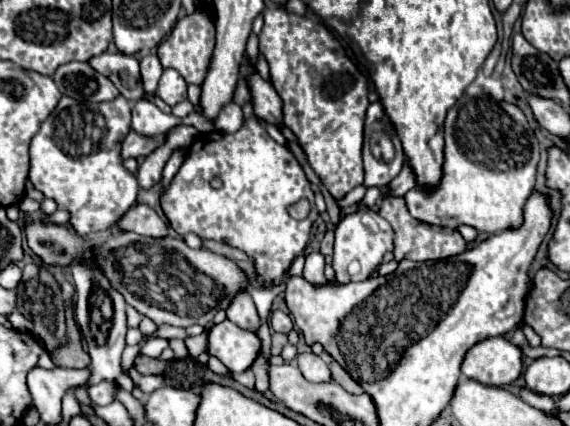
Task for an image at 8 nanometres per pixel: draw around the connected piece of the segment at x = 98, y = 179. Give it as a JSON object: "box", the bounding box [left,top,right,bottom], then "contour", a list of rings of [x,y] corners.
{"box":[30,95,138,235],"contour":[[[118,95],[114,101],[104,101],[104,103],[98,103],[98,105],[86,105],[82,101],[74,101],[72,97],[62,97],[60,103],[56,105],[56,109],[48,115],[48,119],[42,123],[38,135],[32,139],[32,145],[30,145],[30,163],[32,163],[32,169],[30,169],[30,181],[34,183],[34,187],[38,191],[42,191],[46,197],[54,199],[58,203],[60,209],[68,209],[72,219],[72,227],[76,233],[80,235],[92,235],[92,233],[98,233],[98,231],[106,231],[110,229],[130,207],[134,207],[136,203],[136,195],[138,195],[138,179],[134,173],[130,173],[126,167],[124,167],[124,159],[120,157],[120,151],[122,151],[122,137],[126,137],[126,133],[130,131],[130,101],[124,99],[122,95]]]}

